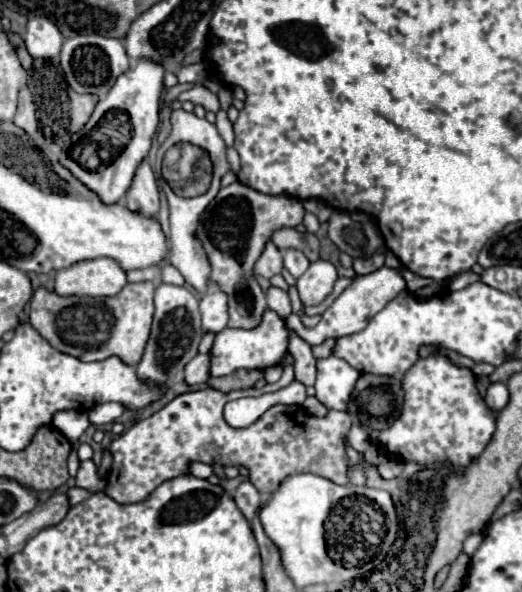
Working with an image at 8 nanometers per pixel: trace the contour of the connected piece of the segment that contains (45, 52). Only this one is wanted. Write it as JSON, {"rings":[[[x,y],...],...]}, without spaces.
{"rings":[[[34,16],[26,22],[24,44],[32,58],[56,58],[62,48],[62,34],[46,16]]]}

